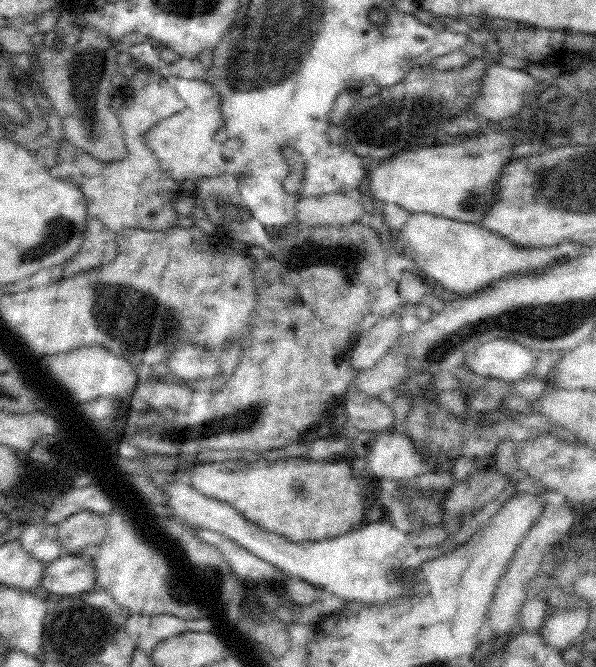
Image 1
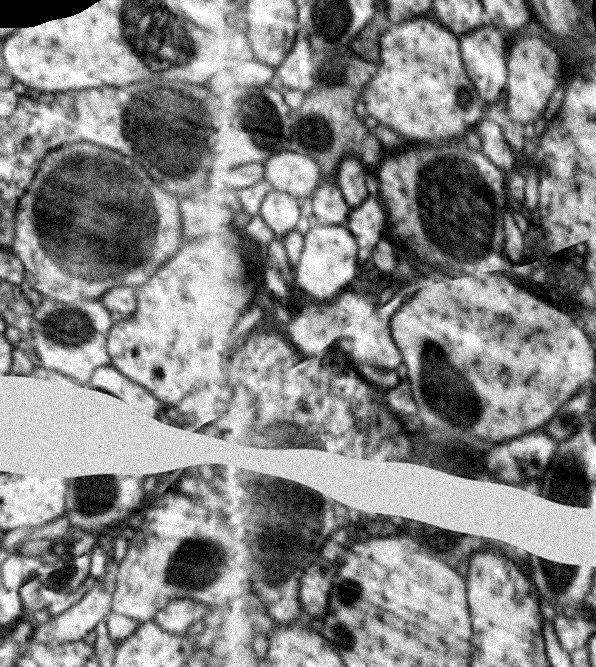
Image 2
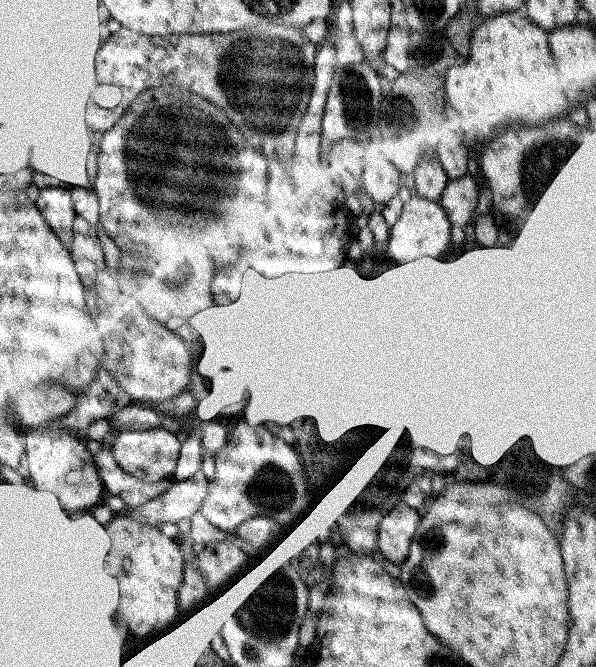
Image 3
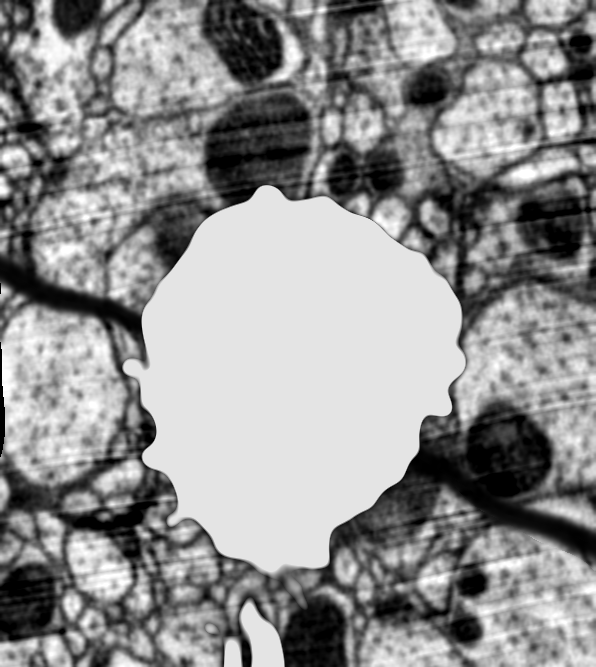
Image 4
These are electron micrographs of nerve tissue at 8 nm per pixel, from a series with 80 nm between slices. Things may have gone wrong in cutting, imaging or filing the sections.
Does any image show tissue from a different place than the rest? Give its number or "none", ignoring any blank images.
1

